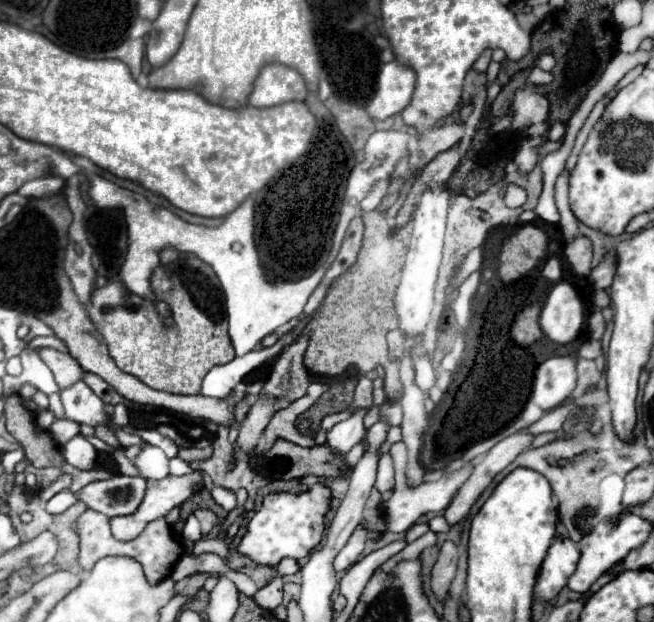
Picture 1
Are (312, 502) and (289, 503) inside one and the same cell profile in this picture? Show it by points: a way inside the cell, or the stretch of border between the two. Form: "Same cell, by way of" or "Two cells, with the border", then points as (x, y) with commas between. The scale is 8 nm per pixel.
Same cell, by way of (300, 505)

